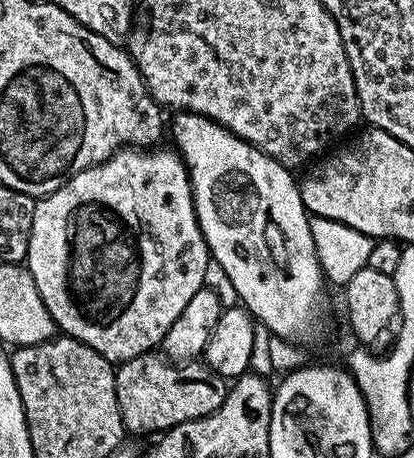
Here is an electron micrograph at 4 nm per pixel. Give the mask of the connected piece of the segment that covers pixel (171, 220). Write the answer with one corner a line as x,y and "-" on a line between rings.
138,147
119,149
104,163
93,165
90,169
80,171
80,175
68,179
68,183
64,183
47,197
41,198
34,207
32,231
24,265
30,270
32,279
36,283
36,291
40,291
40,299
44,299
44,307
48,307
55,326
65,336
75,337
77,341
92,347
103,359
111,363
127,361
161,346
164,335
172,327
172,323
176,323
176,315
180,315
180,311
188,307
188,299
192,299
196,291
204,288
204,271
208,271
208,263
212,259
210,249
206,246
206,240
200,231
200,223
196,219
190,171
182,161
181,153
173,148
170,148
171,150
158,148
162,147
154,147
149,151
143,151

